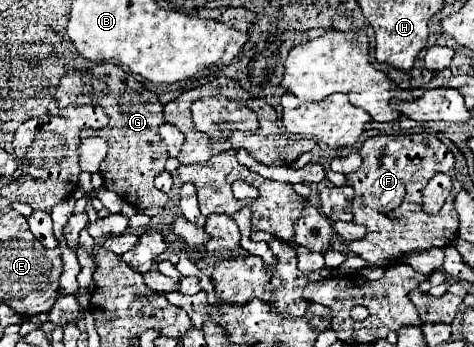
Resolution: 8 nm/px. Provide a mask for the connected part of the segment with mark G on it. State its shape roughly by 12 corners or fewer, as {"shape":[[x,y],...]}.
{"shape":[[118,64],[68,72],[54,100],[98,104],[104,188],[142,210],[168,160],[162,104]]}

